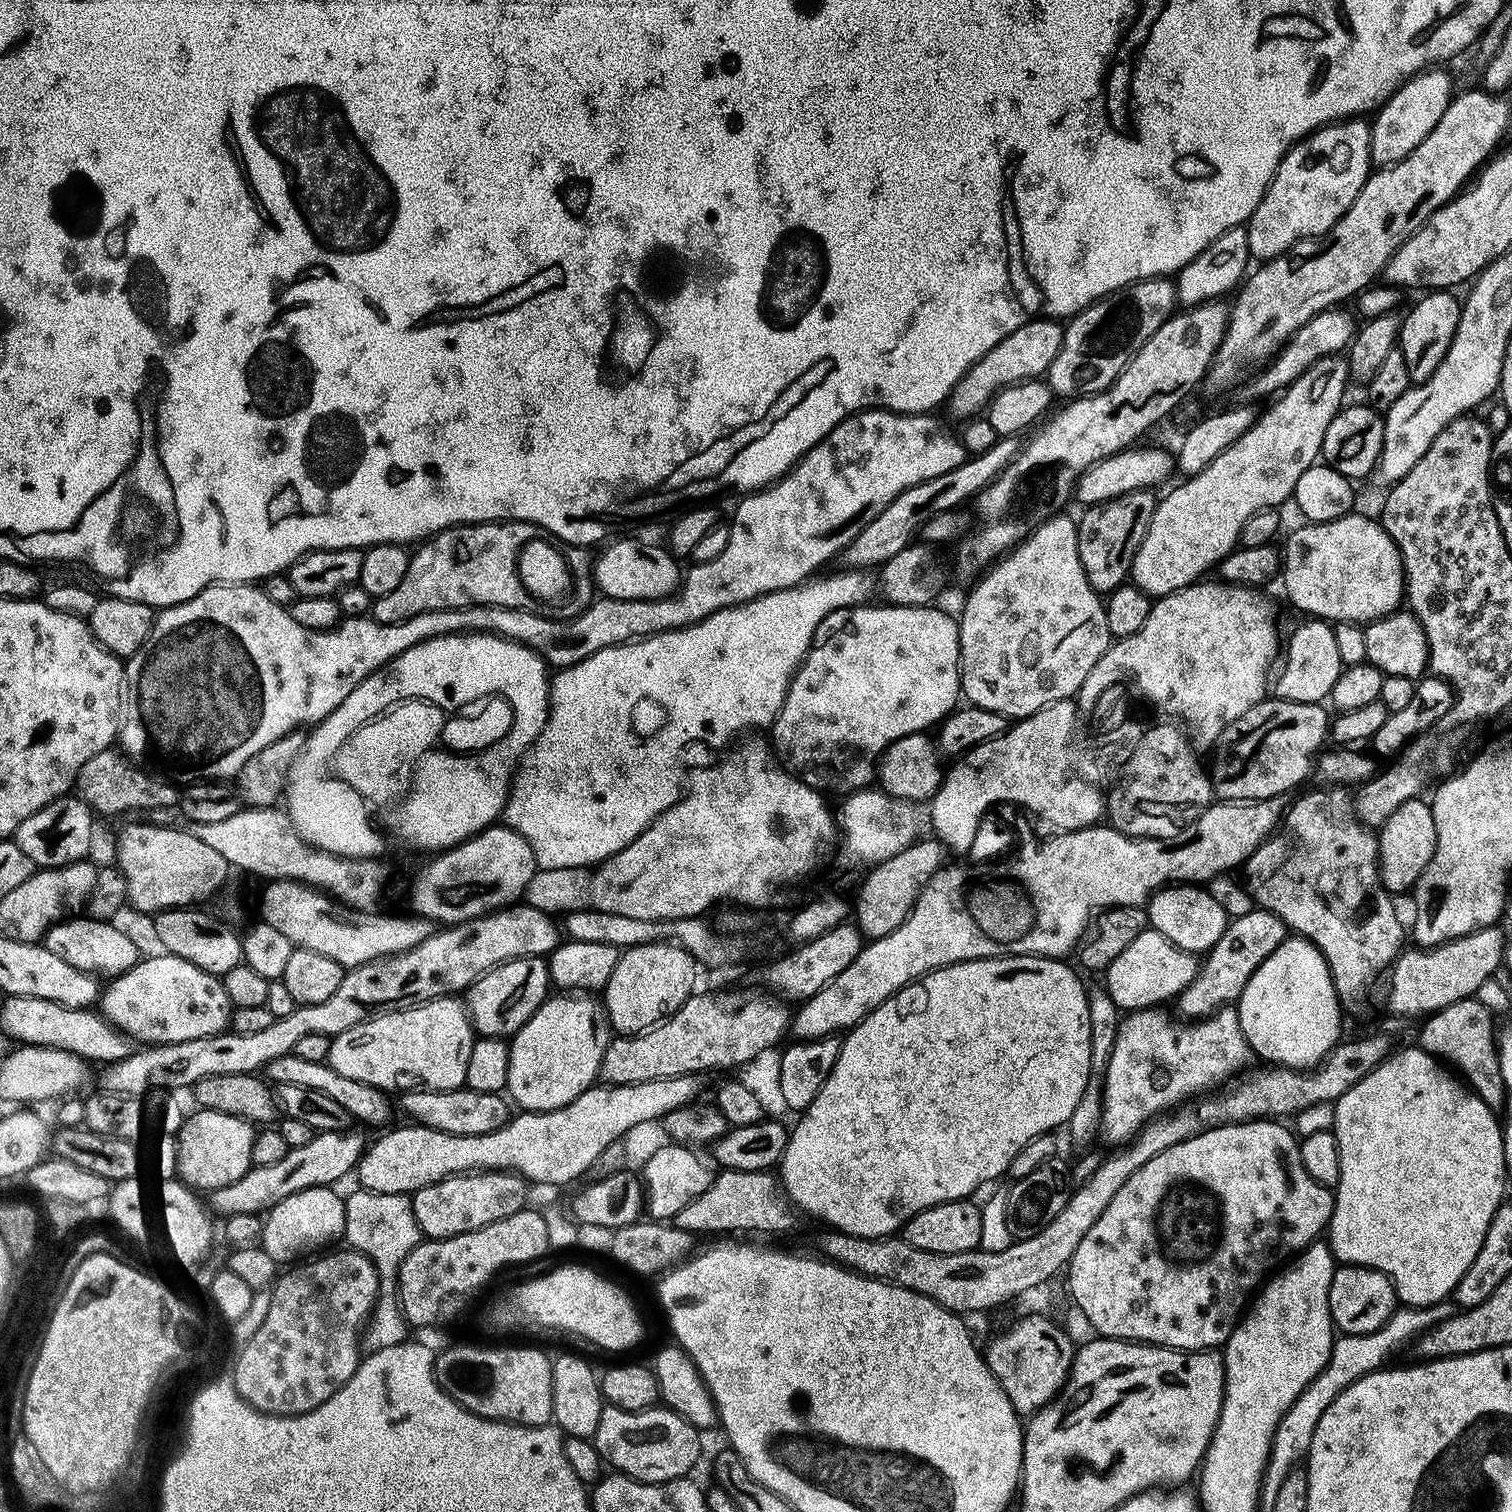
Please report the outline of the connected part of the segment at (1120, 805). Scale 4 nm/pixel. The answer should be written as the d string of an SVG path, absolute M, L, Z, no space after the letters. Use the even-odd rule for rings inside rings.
M1164 723L1168 724L1149 727L1145 731L1144 743L1131 765L1132 773L1120 797L1110 804L1111 827L1133 838L1174 838L1197 820L1214 800L1213 777L1208 777L1195 746L1188 741L1189 733L1175 723Z

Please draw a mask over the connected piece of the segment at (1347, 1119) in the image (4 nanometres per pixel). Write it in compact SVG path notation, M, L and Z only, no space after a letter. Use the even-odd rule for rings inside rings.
M1419 1046L1404 1048L1401 1052L1400 1049L1393 1051L1392 1055L1386 1057L1373 1072L1366 1074L1366 1078L1362 1078L1358 1086L1346 1090L1346 1094L1342 1094L1342 1098L1335 1101L1335 1105L1334 1131L1340 1151L1339 1182L1334 1189L1335 1208L1326 1229L1326 1242L1333 1256L1339 1263L1378 1269L1388 1276L1395 1286L1397 1301L1405 1307L1428 1307L1445 1301L1456 1288L1458 1279L1462 1278L1467 1267L1474 1262L1474 1257L1481 1249L1482 1241L1489 1230L1490 1219L1505 1199L1508 1165L1505 1162L1502 1124L1497 1113L1489 1108L1486 1102L1482 1102L1482 1098L1471 1088L1461 1083L1437 1057Z

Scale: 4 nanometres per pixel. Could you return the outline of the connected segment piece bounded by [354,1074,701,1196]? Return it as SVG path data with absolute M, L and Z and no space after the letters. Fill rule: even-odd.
M696 1074L688 1076L675 1076L674 1078L654 1078L650 1082L638 1082L637 1084L614 1084L611 1086L591 1086L584 1093L578 1094L576 1098L568 1105L562 1106L560 1109L554 1109L552 1112L527 1112L521 1111L509 1119L507 1124L498 1130L494 1130L490 1134L466 1134L465 1136L455 1136L454 1134L446 1134L442 1130L434 1130L433 1128L426 1128L423 1126L411 1126L412 1128L396 1128L393 1132L388 1132L385 1136L380 1136L376 1141L369 1143L364 1149L364 1154L360 1158L359 1164L356 1165L354 1172L355 1175L360 1175L361 1189L369 1192L378 1192L380 1194L398 1194L399 1196L408 1196L411 1193L422 1190L426 1186L430 1186L434 1182L442 1182L446 1178L451 1176L466 1176L470 1172L511 1172L513 1174L519 1174L525 1181L532 1184L554 1184L557 1186L565 1186L571 1180L576 1180L585 1175L587 1168L598 1154L602 1153L602 1150L606 1149L610 1143L615 1140L627 1137L627 1132L631 1130L639 1129L642 1122L647 1120L655 1120L657 1122L663 1121L664 1116L670 1114L675 1108L682 1107L684 1104L690 1104L697 1099L701 1094L700 1092L700 1080L701 1077Z

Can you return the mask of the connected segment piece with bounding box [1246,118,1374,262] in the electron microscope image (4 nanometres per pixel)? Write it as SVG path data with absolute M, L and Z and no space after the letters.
M1349 118L1317 128L1289 148L1246 225L1250 250L1257 261L1267 262L1281 256L1299 240L1328 235L1346 210L1354 206L1354 198L1358 198L1373 171L1371 137L1367 119Z

